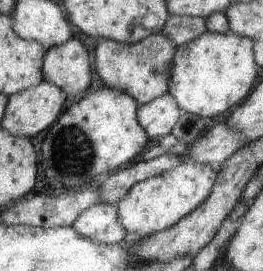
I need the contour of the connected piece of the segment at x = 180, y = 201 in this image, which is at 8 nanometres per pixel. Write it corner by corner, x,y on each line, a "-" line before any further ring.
180,162
177,166
160,175
136,182
116,205
118,207
119,219
128,232
138,232
141,236
147,236
148,234
168,229
168,227
174,226
180,218
188,215
196,206
204,203
210,197
215,181
216,171
212,169
210,164

